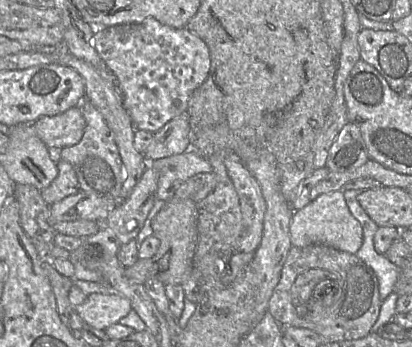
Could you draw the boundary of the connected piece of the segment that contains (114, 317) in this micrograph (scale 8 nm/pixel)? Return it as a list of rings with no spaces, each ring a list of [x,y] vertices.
[[[114,291],[87,295],[84,303],[75,307],[84,324],[103,331],[131,310],[129,299]]]

